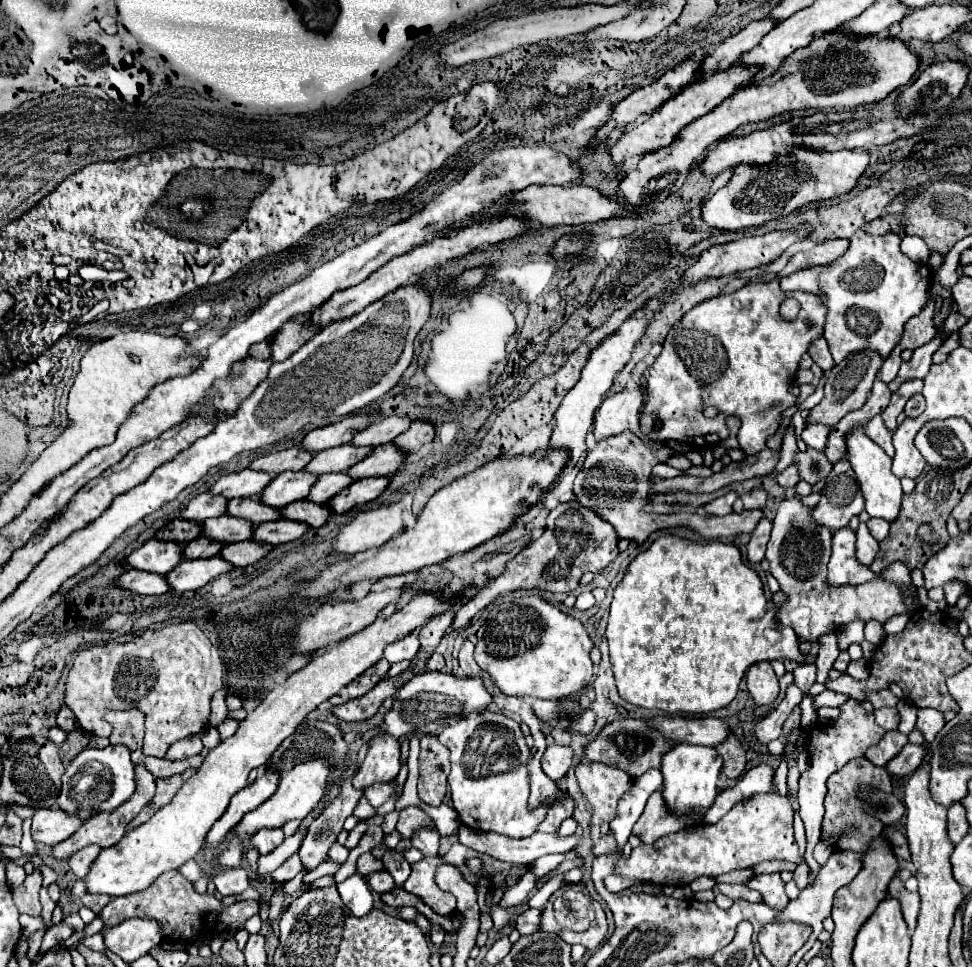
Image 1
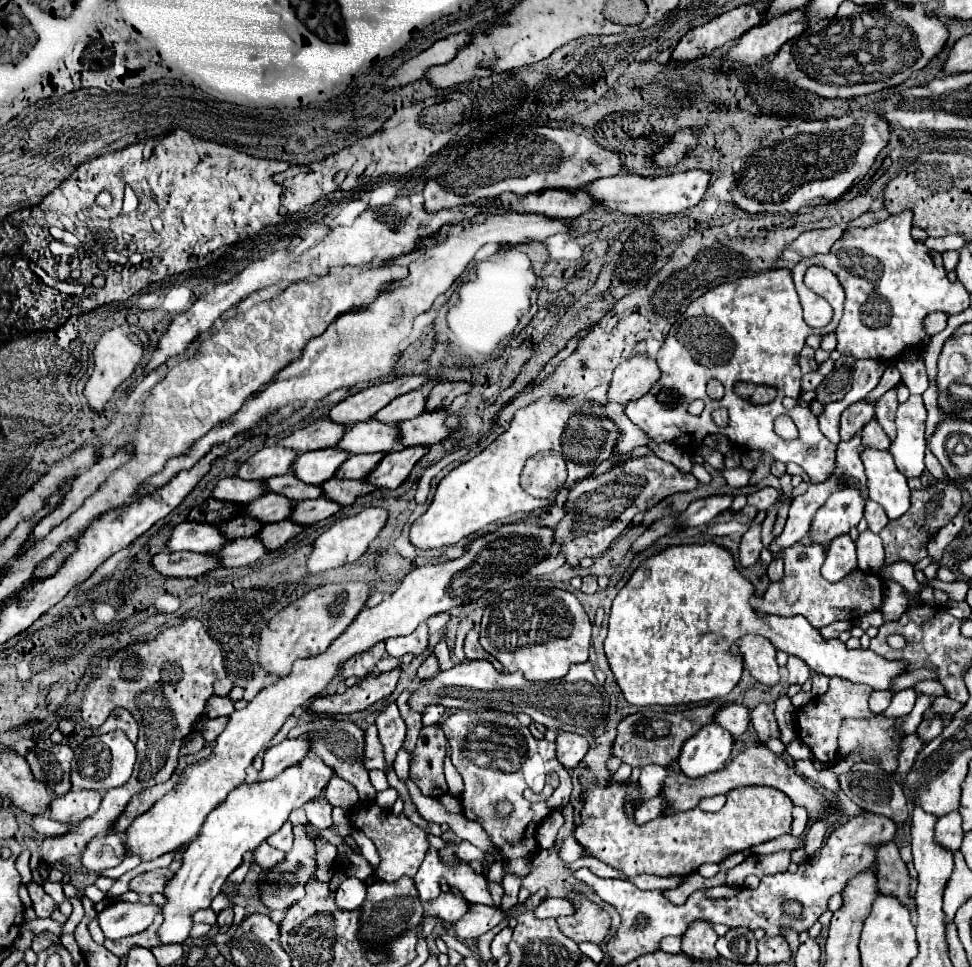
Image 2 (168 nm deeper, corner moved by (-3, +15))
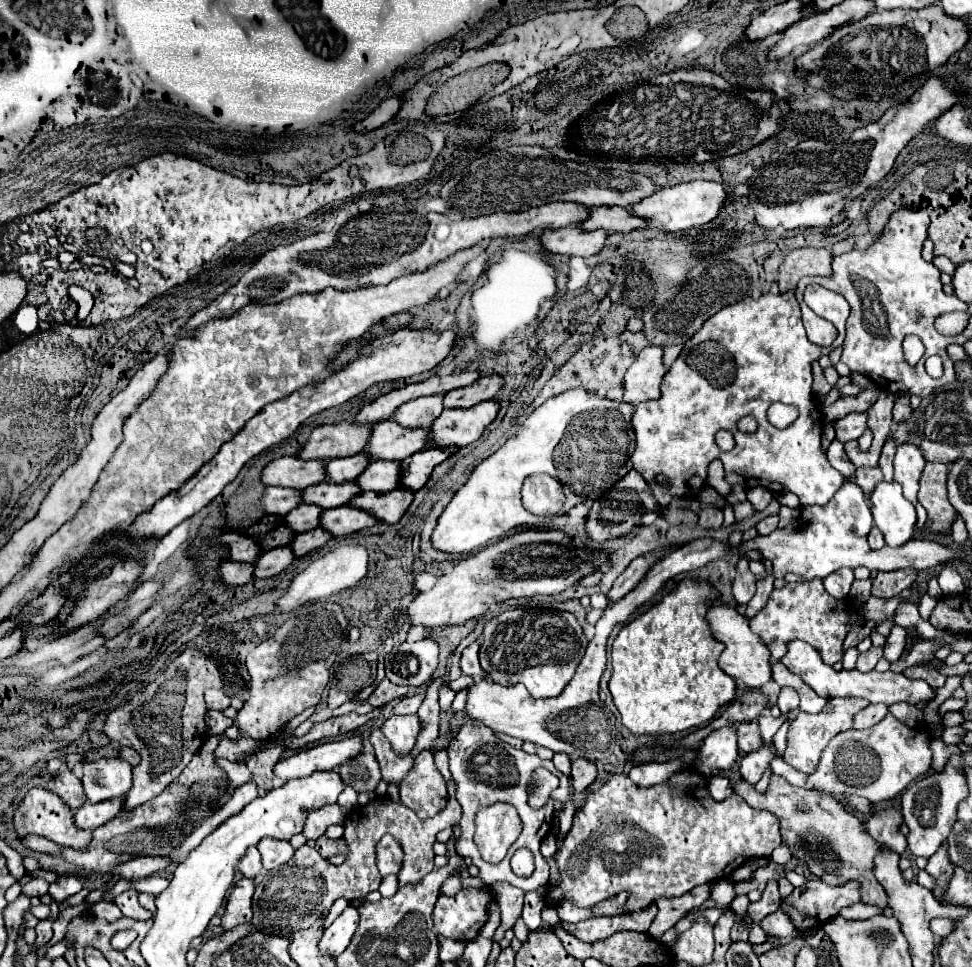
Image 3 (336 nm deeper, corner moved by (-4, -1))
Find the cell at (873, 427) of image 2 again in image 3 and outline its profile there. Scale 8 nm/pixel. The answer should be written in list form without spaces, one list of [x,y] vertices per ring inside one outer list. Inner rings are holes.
[[[875,466],[875,468],[857,468],[855,470],[855,482],[863,488],[865,498],[875,488],[875,484],[881,482],[881,480],[883,480],[883,472],[881,472],[879,466]]]

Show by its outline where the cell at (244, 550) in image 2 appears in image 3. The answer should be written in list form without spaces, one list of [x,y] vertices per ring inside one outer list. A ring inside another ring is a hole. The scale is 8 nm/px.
[[[289,546],[273,548],[263,552],[259,560],[255,560],[255,578],[271,578],[277,576],[281,570],[285,570],[295,560]]]

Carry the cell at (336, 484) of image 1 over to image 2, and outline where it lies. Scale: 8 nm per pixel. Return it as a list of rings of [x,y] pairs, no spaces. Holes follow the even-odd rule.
[[[382,452],[378,454],[354,454],[342,464],[342,468],[336,472],[336,478],[346,478],[346,480],[364,480],[376,464],[384,458]]]

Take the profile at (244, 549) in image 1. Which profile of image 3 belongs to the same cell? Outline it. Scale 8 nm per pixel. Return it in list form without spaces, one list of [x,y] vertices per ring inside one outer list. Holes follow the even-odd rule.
[[[315,528],[315,530],[303,532],[303,534],[295,534],[289,548],[295,554],[295,558],[299,558],[299,556],[305,556],[307,552],[323,546],[329,538],[331,538],[329,532],[323,532],[323,528]]]

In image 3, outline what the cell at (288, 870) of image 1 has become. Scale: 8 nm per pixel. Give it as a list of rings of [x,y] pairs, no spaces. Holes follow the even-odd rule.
[[[249,848],[249,852],[245,854],[245,858],[239,862],[239,872],[247,878],[257,878],[263,870],[263,860],[259,856],[259,850],[257,848]]]

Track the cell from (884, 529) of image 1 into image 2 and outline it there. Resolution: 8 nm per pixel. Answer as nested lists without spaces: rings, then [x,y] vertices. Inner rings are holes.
[[[868,500],[868,502],[866,502],[864,518],[866,518],[866,522],[868,522],[868,530],[872,530],[874,534],[878,534],[878,532],[888,524],[886,512],[882,512],[882,508],[880,508],[878,504],[874,504],[872,500]]]

